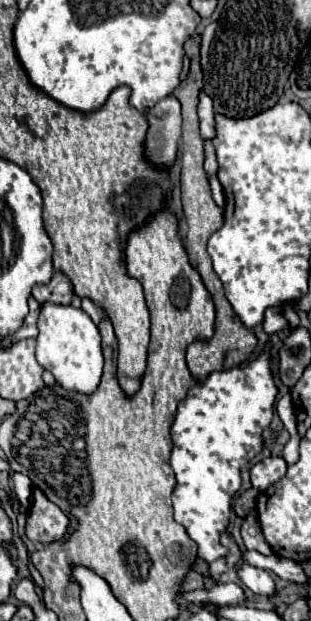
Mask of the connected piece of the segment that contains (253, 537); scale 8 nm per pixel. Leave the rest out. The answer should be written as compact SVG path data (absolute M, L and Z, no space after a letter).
M252 512L248 518L244 518L242 528L240 528L240 534L242 534L244 546L248 550L258 550L260 554L266 554L266 556L272 554L272 548L266 544L264 536L262 536L262 530L260 530L260 524L258 524L258 518L256 518L256 512Z

